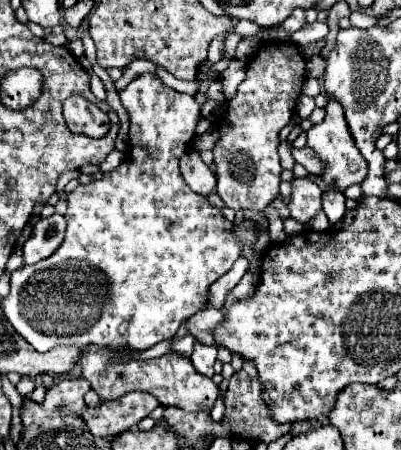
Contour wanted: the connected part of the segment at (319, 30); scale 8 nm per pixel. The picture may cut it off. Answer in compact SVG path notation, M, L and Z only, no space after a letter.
M314 22L314 24L306 24L302 30L294 32L294 34L292 34L292 40L294 40L298 46L308 46L308 44L312 44L312 42L316 42L316 40L326 38L326 34L328 34L326 22Z

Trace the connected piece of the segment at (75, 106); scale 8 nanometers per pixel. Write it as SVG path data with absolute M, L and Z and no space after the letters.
M72 96L64 102L64 118L72 132L90 138L102 138L108 132L108 116L82 96Z

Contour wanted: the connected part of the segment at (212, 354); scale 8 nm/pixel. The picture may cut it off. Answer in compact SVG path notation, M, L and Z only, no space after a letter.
M196 342L190 360L192 360L194 368L196 368L200 374L212 378L212 376L214 376L214 368L212 368L212 366L214 366L214 360L216 360L216 346L206 346L206 344L202 344L202 342Z

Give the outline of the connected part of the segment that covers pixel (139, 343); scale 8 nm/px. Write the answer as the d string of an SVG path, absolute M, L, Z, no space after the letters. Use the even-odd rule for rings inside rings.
M140 74L138 78L132 80L132 84L128 84L118 94L120 94L122 106L126 108L126 112L130 116L130 130L128 130L130 152L128 152L126 162L120 164L116 170L108 172L102 180L90 182L86 186L80 184L72 194L68 194L68 212L66 212L68 228L66 228L66 238L64 238L62 246L46 260L14 270L12 278L10 278L10 294L2 300L2 310L4 310L6 318L12 322L14 330L24 340L28 340L34 350L40 350L40 352L48 352L56 346L82 348L86 344L98 344L98 346L110 346L110 348L130 346L134 350L148 350L162 340L170 340L178 332L178 326L182 320L186 320L192 314L196 314L198 310L202 310L202 304L206 302L208 286L212 282L216 282L220 276L224 276L232 268L232 264L240 258L240 242L236 242L236 238L232 238L232 222L228 222L222 216L222 212L208 202L206 196L192 192L186 186L186 182L182 180L180 170L178 170L178 160L188 150L188 144L194 138L194 128L200 120L200 104L194 100L194 96L182 94L182 92L176 92L176 90L164 86L156 74Z

